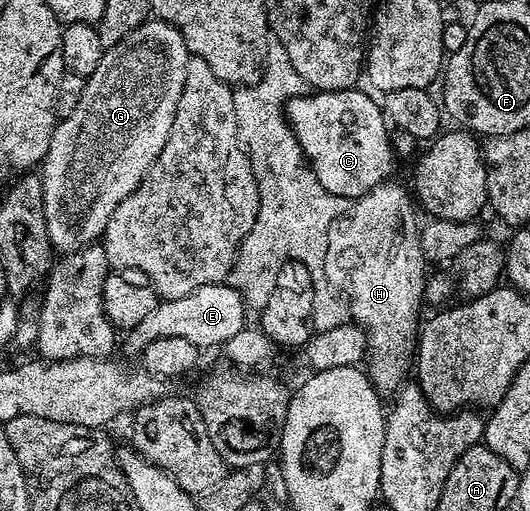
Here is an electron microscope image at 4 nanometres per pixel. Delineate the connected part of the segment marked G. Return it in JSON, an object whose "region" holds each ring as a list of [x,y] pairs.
{"region":[[[158,20],[142,22],[133,32],[129,32],[127,38],[121,39],[115,46],[104,49],[101,64],[97,64],[97,72],[93,72],[83,83],[81,104],[77,104],[77,108],[73,108],[73,112],[69,112],[69,116],[56,125],[53,136],[49,140],[49,152],[41,163],[45,228],[52,247],[60,255],[72,254],[74,250],[98,243],[102,239],[117,204],[121,204],[121,200],[128,198],[138,188],[143,177],[149,172],[149,168],[157,160],[157,156],[161,156],[161,148],[165,148],[165,140],[169,140],[169,132],[173,128],[173,116],[177,112],[177,100],[181,100],[181,88],[185,88],[185,68],[188,57],[189,51],[181,32],[177,32],[177,28],[173,28],[168,22]]]}

